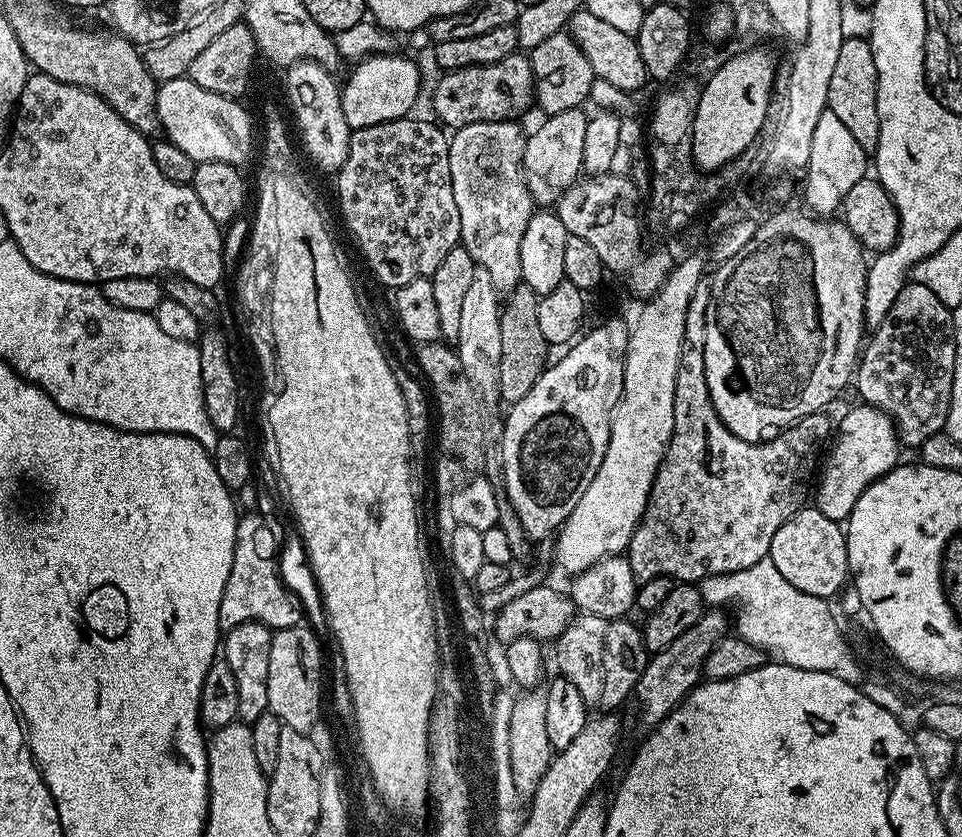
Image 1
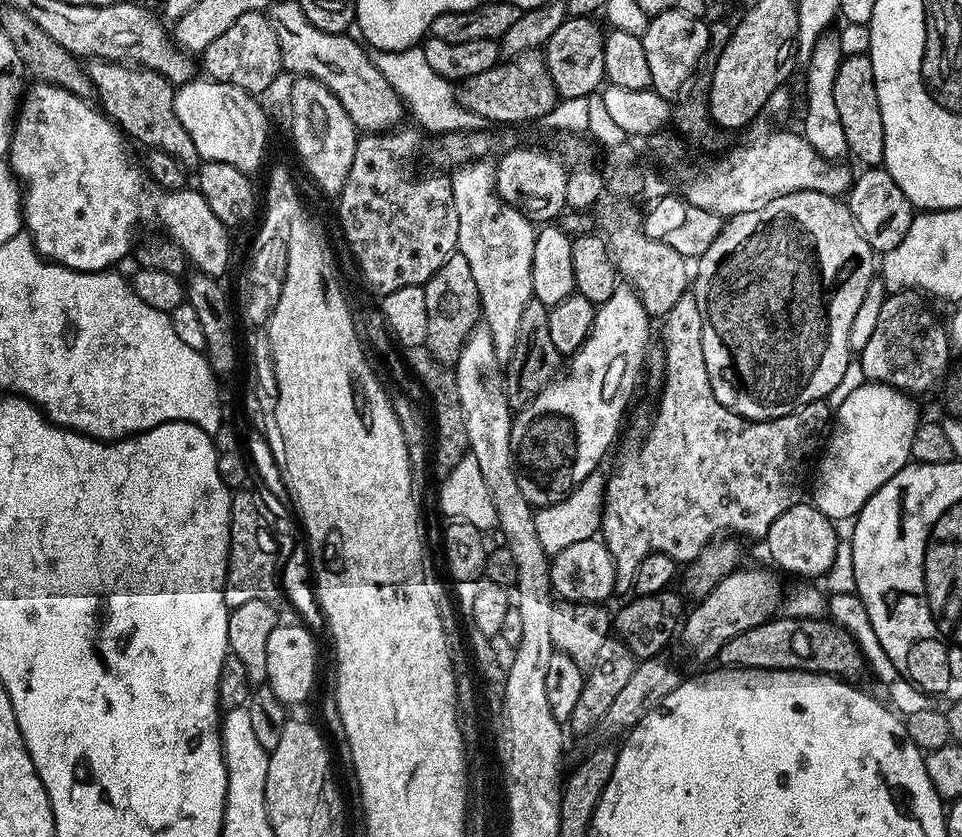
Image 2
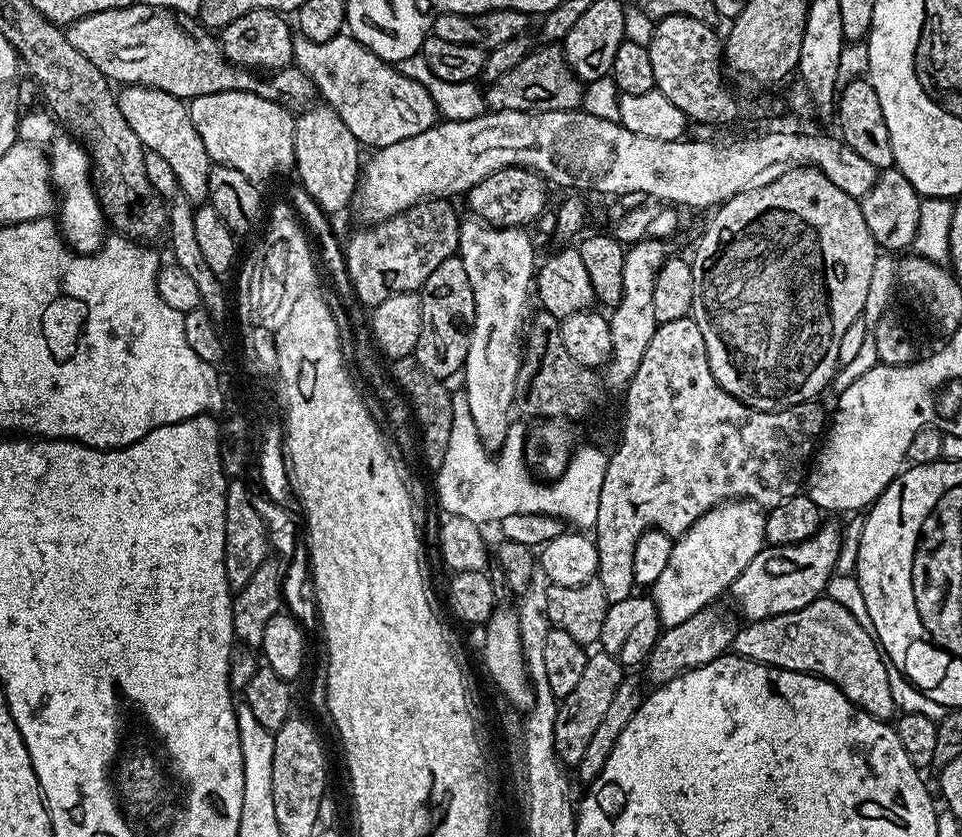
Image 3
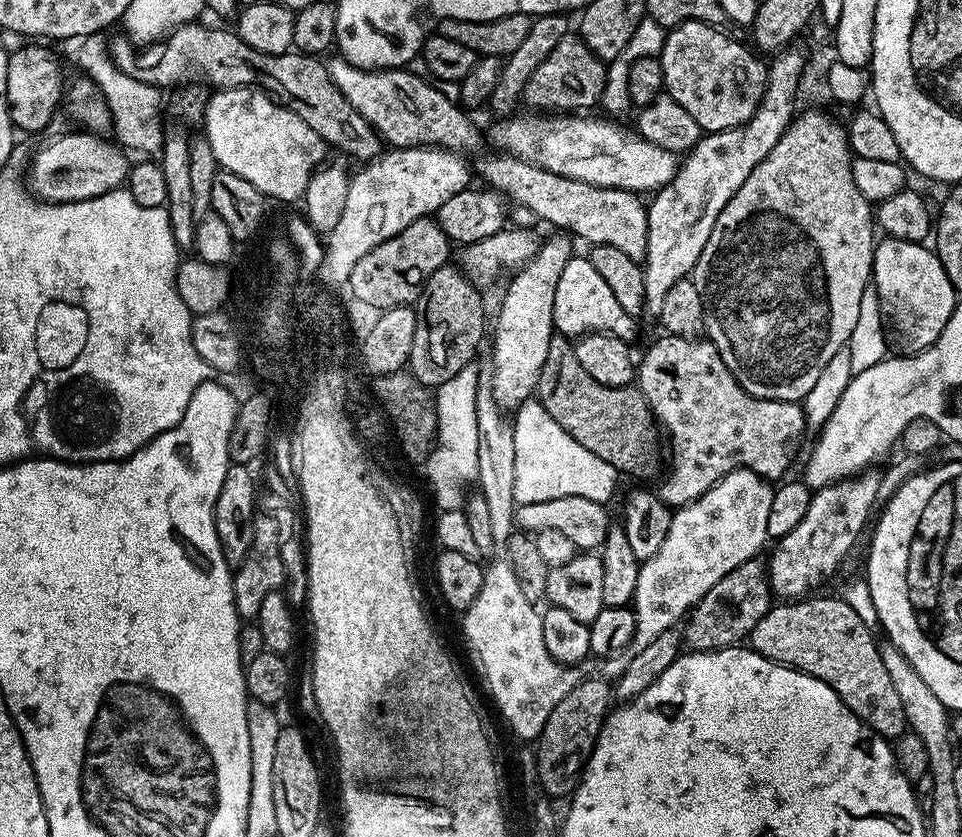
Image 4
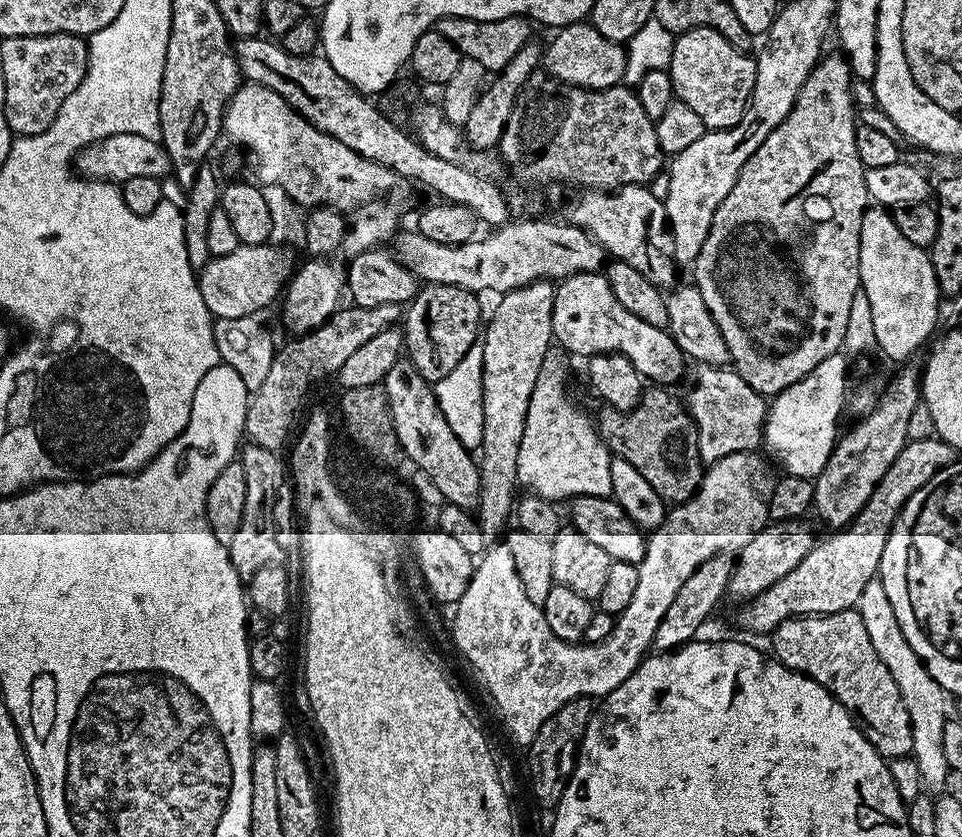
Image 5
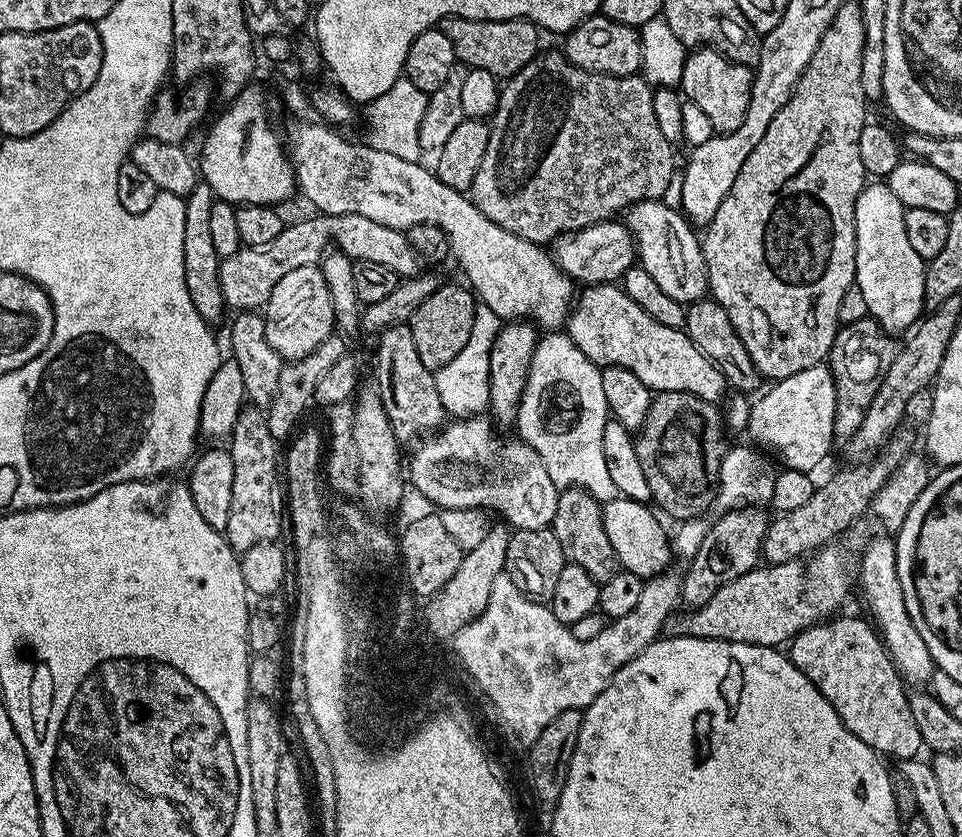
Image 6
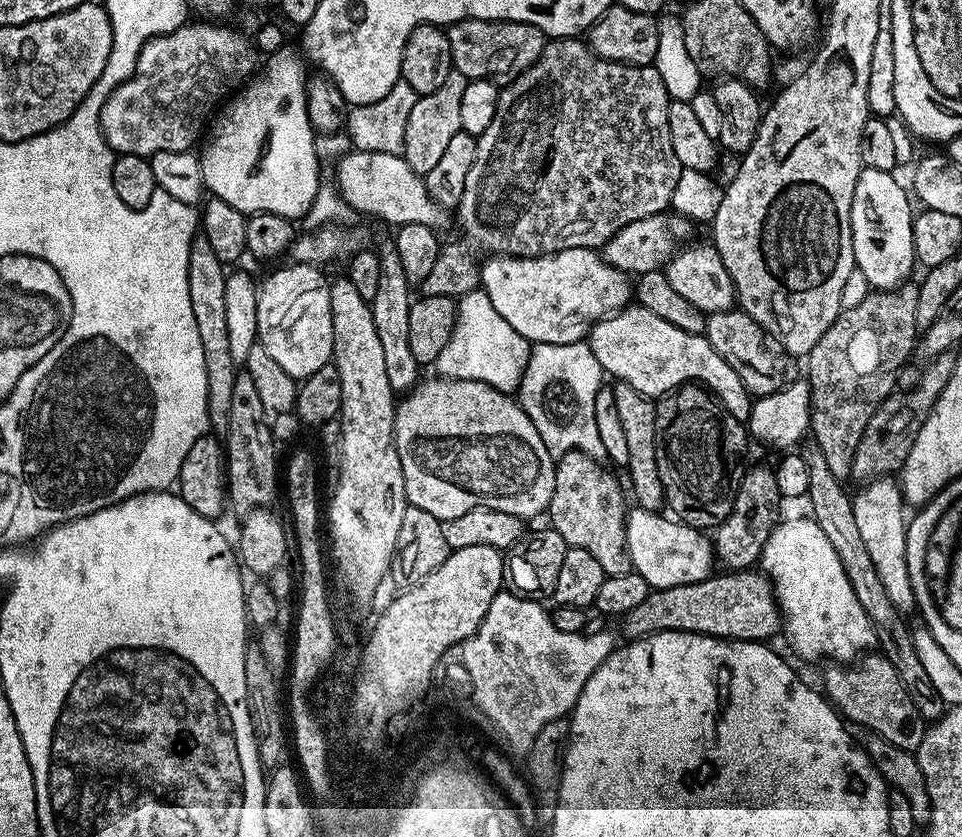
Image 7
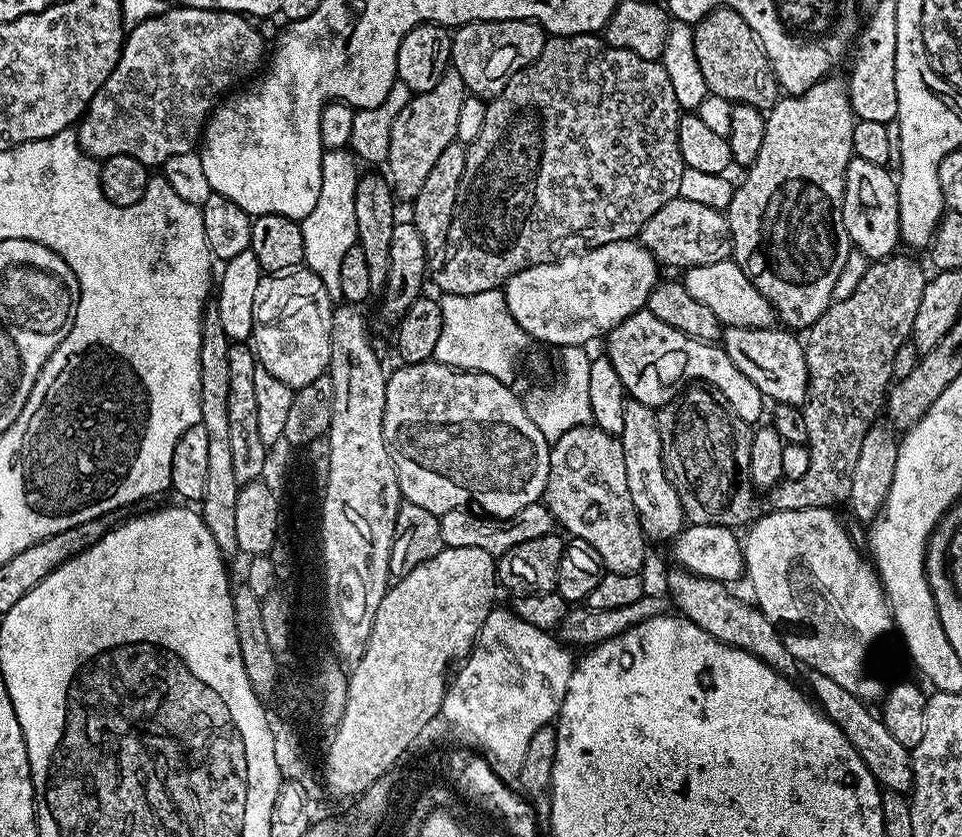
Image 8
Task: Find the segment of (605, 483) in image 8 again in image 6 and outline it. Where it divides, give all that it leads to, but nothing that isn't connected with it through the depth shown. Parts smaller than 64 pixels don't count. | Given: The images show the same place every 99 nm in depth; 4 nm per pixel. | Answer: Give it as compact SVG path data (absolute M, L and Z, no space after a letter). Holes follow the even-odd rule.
M566 488L560 492L550 527L558 542L562 542L565 561L582 566L582 570L586 570L586 574L590 574L590 578L594 578L597 584L604 584L621 571L618 554L606 536L601 501L596 500L586 489Z

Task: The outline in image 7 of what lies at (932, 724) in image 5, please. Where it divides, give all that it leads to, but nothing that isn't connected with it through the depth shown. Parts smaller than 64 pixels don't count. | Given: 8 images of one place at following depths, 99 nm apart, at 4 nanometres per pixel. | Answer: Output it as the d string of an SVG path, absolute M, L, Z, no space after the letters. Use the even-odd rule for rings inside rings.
M881 478L867 481L861 488L864 489L851 497L855 524L858 526L859 533L862 534L867 553L874 562L874 568L891 602L901 614L908 614L908 611L916 608L916 599L914 590L910 586L908 563L904 557L908 537L908 520L906 515L904 516L906 501L904 492L900 489L900 481L896 478Z

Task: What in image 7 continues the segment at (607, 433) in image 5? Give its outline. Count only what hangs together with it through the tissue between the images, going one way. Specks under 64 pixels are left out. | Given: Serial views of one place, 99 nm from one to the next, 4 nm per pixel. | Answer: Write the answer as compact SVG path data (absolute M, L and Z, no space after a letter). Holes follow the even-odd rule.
M687 383L659 397L656 405L658 478L662 482L667 511L677 521L701 530L712 530L732 513L738 483L736 467L744 452L744 436L746 440L745 425L728 413L712 392L695 383Z

